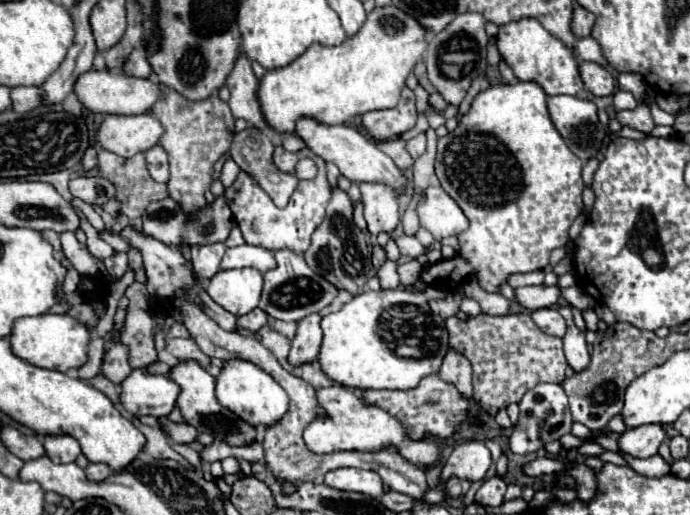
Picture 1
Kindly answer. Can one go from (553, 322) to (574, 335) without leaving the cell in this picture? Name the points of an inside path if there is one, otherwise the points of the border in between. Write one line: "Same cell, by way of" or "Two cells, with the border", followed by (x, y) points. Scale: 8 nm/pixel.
Two cells, with the border (558, 309), (558, 312), (565, 319), (567, 319), (567, 334), (562, 339)

